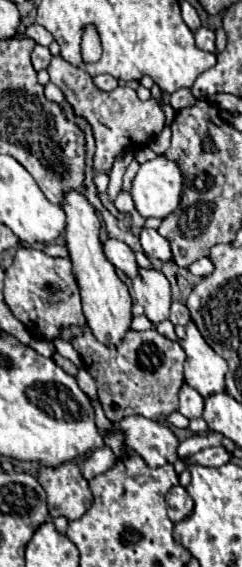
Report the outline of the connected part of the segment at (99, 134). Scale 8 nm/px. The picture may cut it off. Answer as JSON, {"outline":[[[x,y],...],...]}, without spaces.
{"outline":[[[55,56],[47,68],[51,82],[61,88],[65,94],[65,100],[71,104],[73,112],[81,118],[85,118],[91,124],[93,138],[95,138],[95,156],[93,156],[93,170],[109,174],[111,166],[121,152],[137,152],[139,148],[147,146],[165,126],[165,114],[161,110],[161,104],[151,98],[147,102],[141,102],[133,88],[119,86],[111,92],[103,92],[95,88],[91,76],[71,64],[67,64],[61,56]]]}

